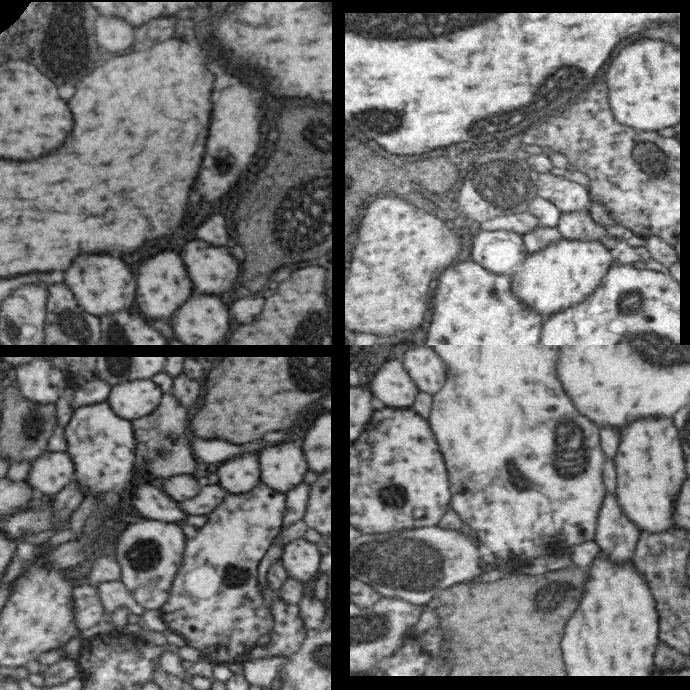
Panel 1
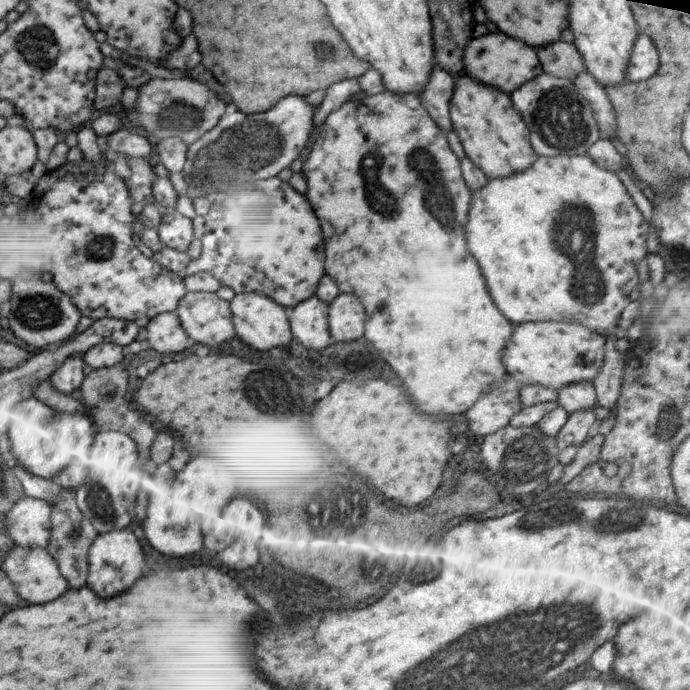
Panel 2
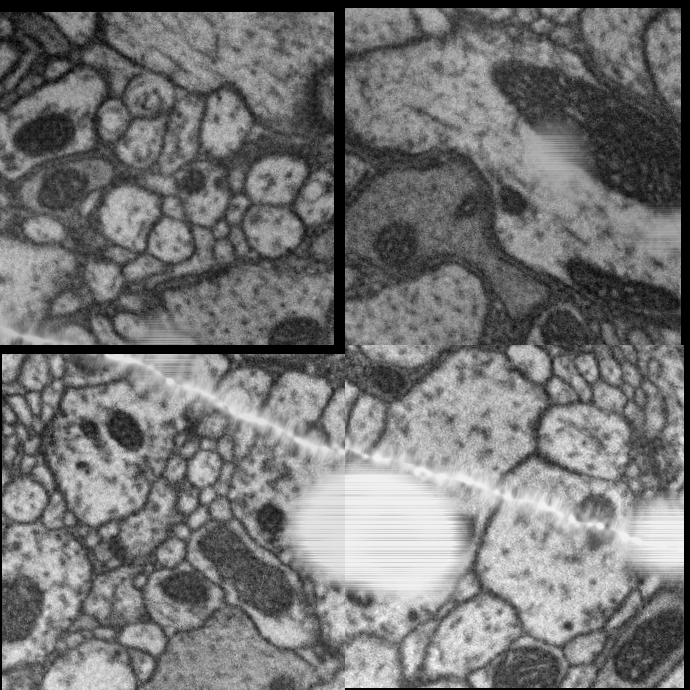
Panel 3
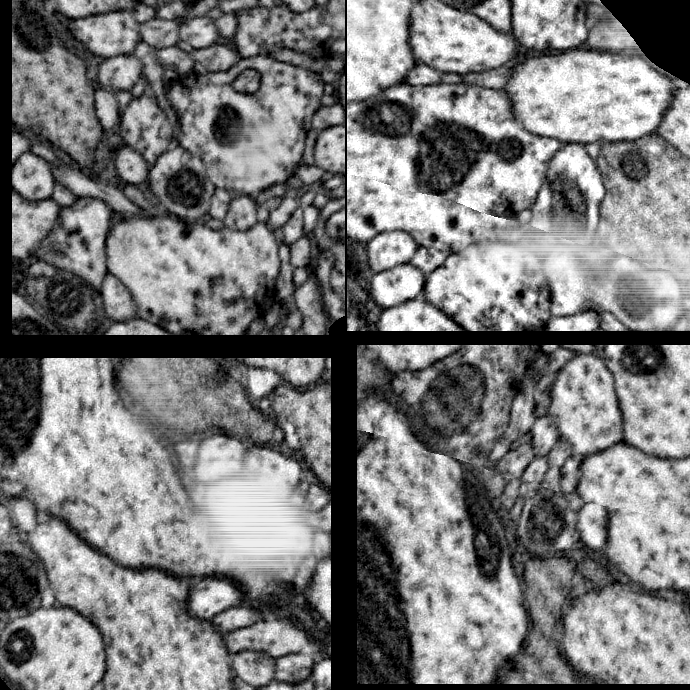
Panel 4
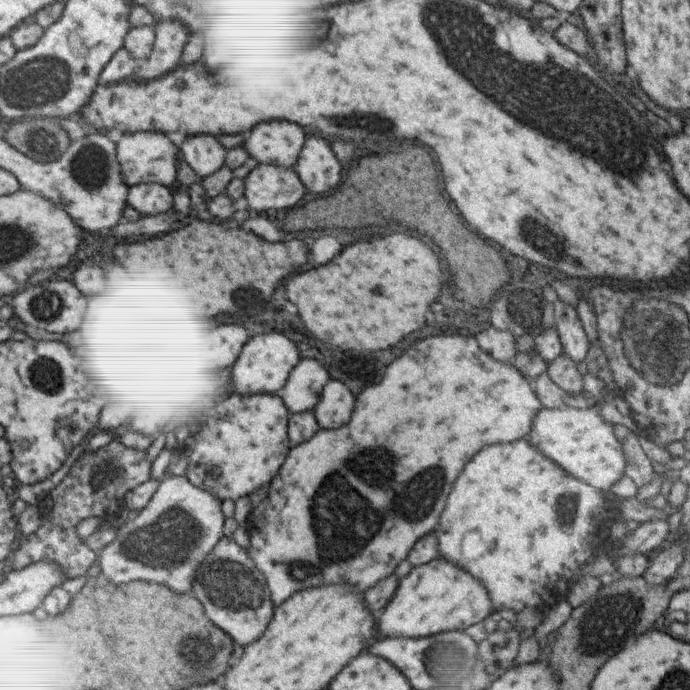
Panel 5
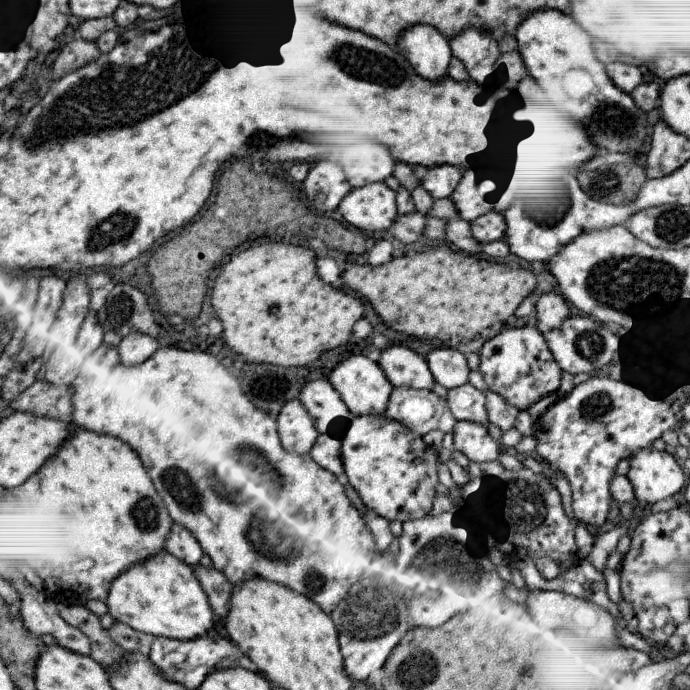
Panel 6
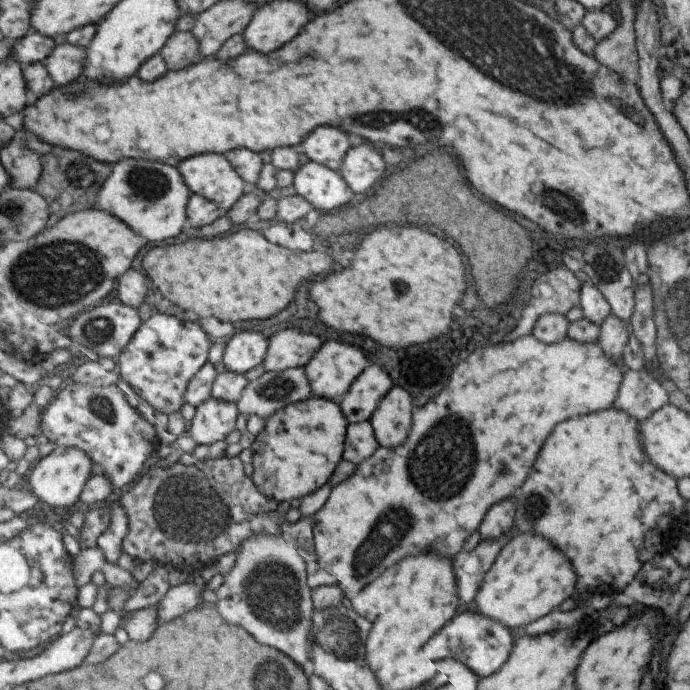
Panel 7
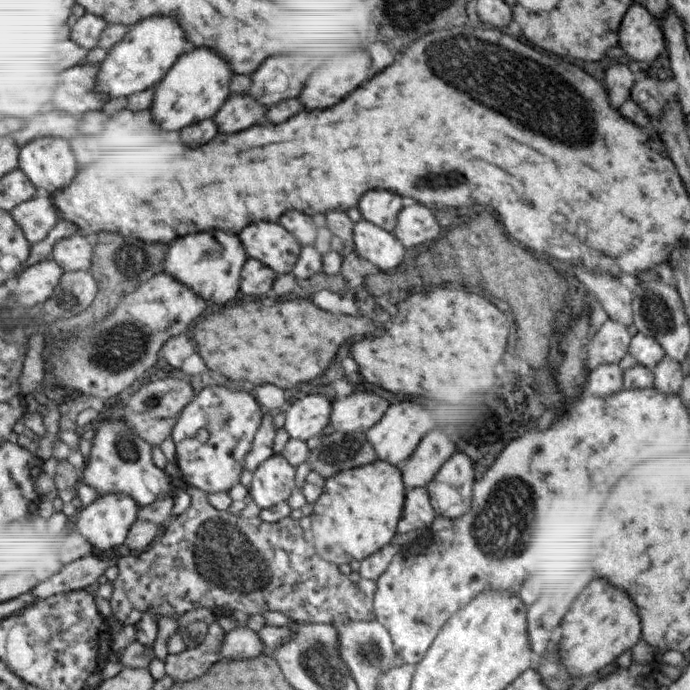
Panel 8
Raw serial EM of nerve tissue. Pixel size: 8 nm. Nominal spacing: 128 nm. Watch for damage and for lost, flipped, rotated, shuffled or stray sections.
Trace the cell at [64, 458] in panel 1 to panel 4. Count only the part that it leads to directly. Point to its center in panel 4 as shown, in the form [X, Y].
[118, 303]

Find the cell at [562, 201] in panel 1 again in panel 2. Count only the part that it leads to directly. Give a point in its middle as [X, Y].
[574, 432]

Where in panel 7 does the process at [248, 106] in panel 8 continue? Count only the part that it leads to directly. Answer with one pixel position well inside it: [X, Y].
[181, 50]

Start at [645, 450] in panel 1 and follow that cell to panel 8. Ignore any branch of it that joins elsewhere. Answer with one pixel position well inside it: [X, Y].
[601, 623]

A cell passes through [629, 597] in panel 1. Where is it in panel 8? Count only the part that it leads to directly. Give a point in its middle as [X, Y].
[482, 649]

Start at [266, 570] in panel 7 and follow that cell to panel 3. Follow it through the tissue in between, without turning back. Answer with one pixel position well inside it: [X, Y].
[179, 598]

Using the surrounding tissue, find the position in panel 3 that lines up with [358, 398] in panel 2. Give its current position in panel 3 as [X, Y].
[392, 347]

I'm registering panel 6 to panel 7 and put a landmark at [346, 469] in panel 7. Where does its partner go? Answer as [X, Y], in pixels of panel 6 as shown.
[337, 482]

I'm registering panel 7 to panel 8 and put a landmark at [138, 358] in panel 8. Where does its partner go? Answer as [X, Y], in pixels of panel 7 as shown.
[86, 285]

